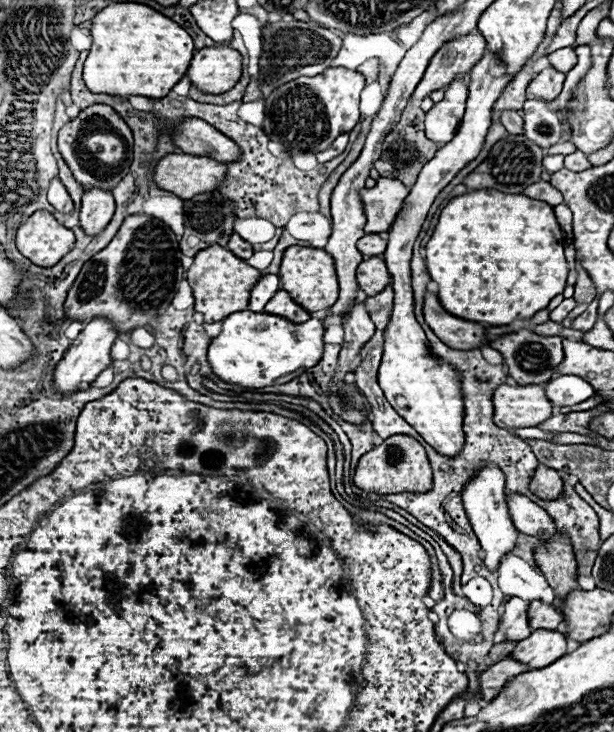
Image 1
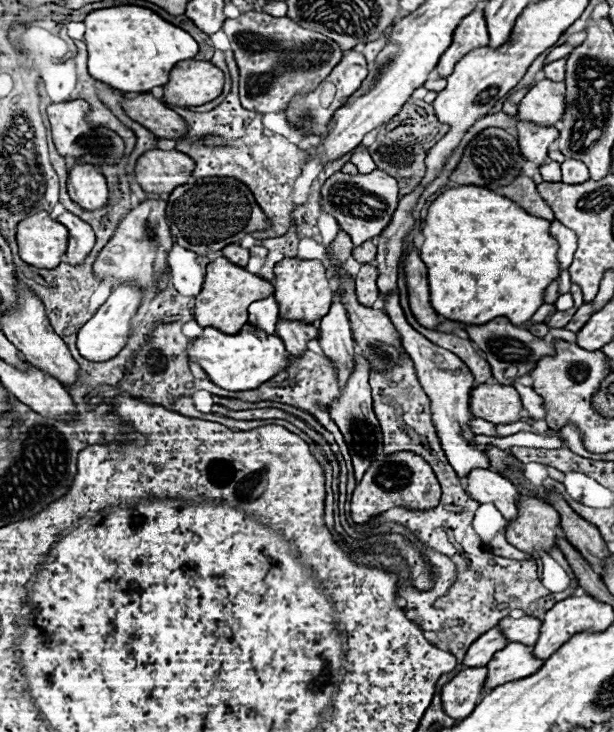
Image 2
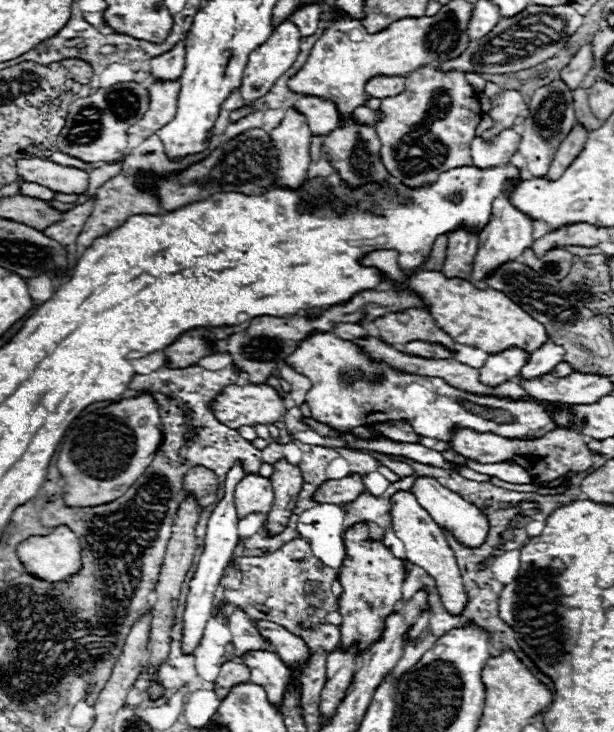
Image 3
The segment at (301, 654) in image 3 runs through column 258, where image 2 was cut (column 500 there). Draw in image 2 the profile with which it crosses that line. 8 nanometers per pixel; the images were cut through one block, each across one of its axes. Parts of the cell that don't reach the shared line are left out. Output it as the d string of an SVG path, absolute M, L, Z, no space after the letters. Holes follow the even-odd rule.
M526 614L522 618L506 616L502 618L502 622L498 622L498 628L508 642L522 642L524 646L534 646L534 642L538 640L540 624L542 622L538 618Z

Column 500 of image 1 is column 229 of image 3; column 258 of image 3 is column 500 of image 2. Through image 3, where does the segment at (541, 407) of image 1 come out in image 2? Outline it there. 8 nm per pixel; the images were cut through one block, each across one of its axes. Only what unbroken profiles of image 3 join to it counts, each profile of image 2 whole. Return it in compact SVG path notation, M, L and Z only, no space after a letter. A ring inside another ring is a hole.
M480 384L470 392L468 408L474 418L492 424L510 424L522 418L522 402L512 386Z

